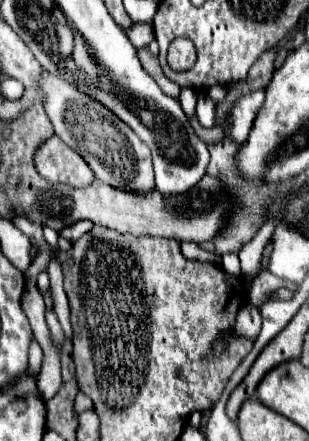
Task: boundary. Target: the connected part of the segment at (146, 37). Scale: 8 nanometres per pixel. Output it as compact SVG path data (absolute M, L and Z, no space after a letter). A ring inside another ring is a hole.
M134 24L130 28L130 32L126 32L126 34L136 48L142 48L154 40L154 32L152 32L150 24Z

